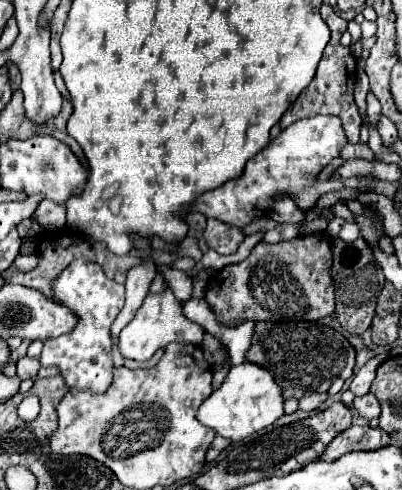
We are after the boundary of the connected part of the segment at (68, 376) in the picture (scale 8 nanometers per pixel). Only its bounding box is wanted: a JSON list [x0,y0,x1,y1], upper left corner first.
[41,259,123,393]

